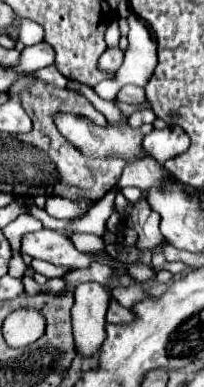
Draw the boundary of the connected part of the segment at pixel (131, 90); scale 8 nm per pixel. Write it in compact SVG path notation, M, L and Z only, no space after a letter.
M127 85L120 89L116 96L116 100L128 104L141 104L146 101L145 90L144 88L134 85Z

